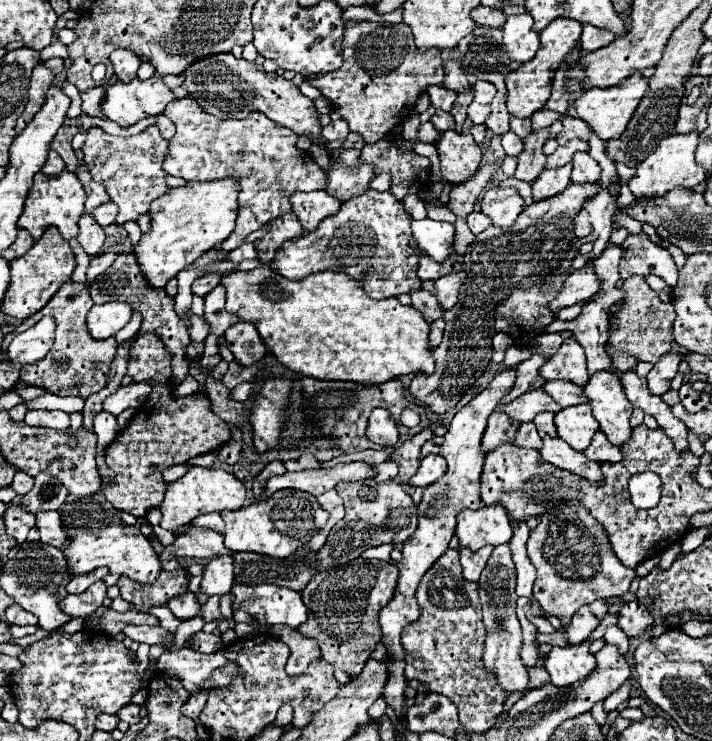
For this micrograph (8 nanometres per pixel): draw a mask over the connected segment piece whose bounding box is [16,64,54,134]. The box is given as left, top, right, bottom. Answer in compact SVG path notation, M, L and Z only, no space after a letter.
M38 64L36 70L34 70L34 74L32 74L32 80L30 80L30 90L28 90L30 98L28 98L28 104L26 104L22 116L16 122L16 134L20 134L26 128L26 124L34 118L34 114L42 108L42 104L46 100L48 86L52 84L52 80L54 80L54 74L48 68L44 68L42 64Z

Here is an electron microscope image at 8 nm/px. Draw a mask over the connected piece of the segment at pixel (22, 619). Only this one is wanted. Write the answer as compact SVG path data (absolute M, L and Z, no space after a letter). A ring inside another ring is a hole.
M12 604L12 606L6 610L6 618L8 618L10 624L20 624L20 626L36 624L36 616L34 616L34 614L28 614L26 610L22 610L22 606L16 606L16 604Z

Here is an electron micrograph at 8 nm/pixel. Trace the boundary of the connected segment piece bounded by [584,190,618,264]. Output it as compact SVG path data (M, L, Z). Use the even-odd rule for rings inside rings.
M600 190L592 200L588 200L584 204L584 210L590 216L590 226L592 226L592 234L598 236L596 240L592 240L592 252L588 252L590 260L588 264L592 264L594 256L600 254L600 250L604 250L604 246L608 244L610 232L612 232L612 216L616 212L616 196L612 196L606 190Z

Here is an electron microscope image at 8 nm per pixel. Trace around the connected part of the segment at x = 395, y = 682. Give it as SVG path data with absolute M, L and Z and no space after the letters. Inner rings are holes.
M512 366L508 370L502 370L494 376L494 380L478 394L474 396L460 412L456 412L456 416L452 418L448 432L444 434L444 444L440 454L448 460L448 470L446 474L438 480L432 482L430 486L424 488L424 496L422 502L418 506L418 528L416 532L404 542L402 548L402 560L396 564L400 570L400 578L398 578L398 586L396 586L396 594L394 600L388 602L388 606L384 606L384 610L380 610L380 628L382 628L382 642L388 648L388 654L392 658L392 666L390 666L390 678L384 686L384 698L388 702L388 706L392 706L396 710L398 716L404 718L404 690L406 690L406 678L404 678L404 648L400 646L400 632L406 624L414 622L416 616L420 616L414 592L416 586L420 582L420 578L424 576L424 572L428 570L428 566L432 566L432 562L436 562L436 558L440 558L440 554L444 554L452 534L454 534L454 526L456 526L456 516L460 514L460 510L464 508L480 508L482 500L480 500L480 472L482 472L482 462L484 456L480 454L480 438L484 432L484 426L488 422L488 416L492 414L492 410L496 408L496 404L512 390L514 382L516 382L516 370L518 366Z

